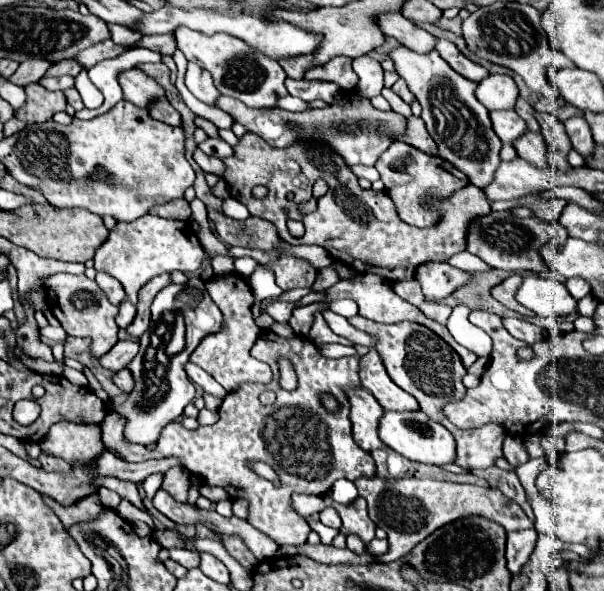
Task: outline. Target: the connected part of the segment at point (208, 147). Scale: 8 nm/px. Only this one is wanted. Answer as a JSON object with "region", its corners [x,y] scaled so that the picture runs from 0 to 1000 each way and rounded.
{"region":[[[341,234],[341,237],[331,244],[331,250],[334,250],[338,257],[344,257],[348,264],[358,264],[358,267],[371,267],[374,261],[384,257],[384,247],[374,244],[374,240],[364,237],[364,234]]]}

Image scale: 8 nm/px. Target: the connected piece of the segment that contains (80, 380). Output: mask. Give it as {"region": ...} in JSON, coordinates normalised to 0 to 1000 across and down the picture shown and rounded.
{"region":[[[108,621],[103,635],[123,651],[136,655],[146,653],[146,643],[141,635],[126,624]]]}

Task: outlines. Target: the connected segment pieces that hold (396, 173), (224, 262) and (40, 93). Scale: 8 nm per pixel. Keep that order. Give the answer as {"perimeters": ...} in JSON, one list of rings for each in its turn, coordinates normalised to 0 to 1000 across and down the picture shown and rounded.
{"perimeters":[[[[649,240],[646,250],[626,267],[623,288],[629,291],[629,305],[636,308],[636,325],[656,345],[662,372],[692,386],[712,386],[728,372],[719,338],[735,338],[775,311],[772,294],[765,294],[735,267],[709,264],[669,240]]],[[[358,431],[351,440],[351,452],[358,465],[374,465],[391,459],[386,438],[377,433]]],[[[46,142],[43,159],[46,173],[26,190],[26,196],[46,210],[70,210],[109,183],[109,166],[103,156],[83,156],[63,142]]]]}

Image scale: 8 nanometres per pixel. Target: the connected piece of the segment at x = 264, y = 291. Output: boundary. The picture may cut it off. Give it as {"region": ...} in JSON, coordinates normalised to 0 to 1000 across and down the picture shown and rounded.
{"region":[[[427,450],[417,467],[414,467],[414,477],[417,477],[417,487],[424,491],[424,501],[427,508],[437,508],[437,504],[454,504],[454,501],[465,499],[465,491],[454,477],[454,464],[447,457],[440,457],[437,450]]]}

